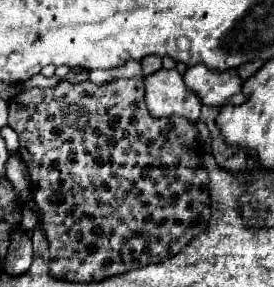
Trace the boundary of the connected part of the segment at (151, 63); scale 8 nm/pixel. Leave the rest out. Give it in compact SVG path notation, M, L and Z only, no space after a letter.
M146 56L140 60L142 64L142 76L150 76L162 68L162 58L160 56Z

